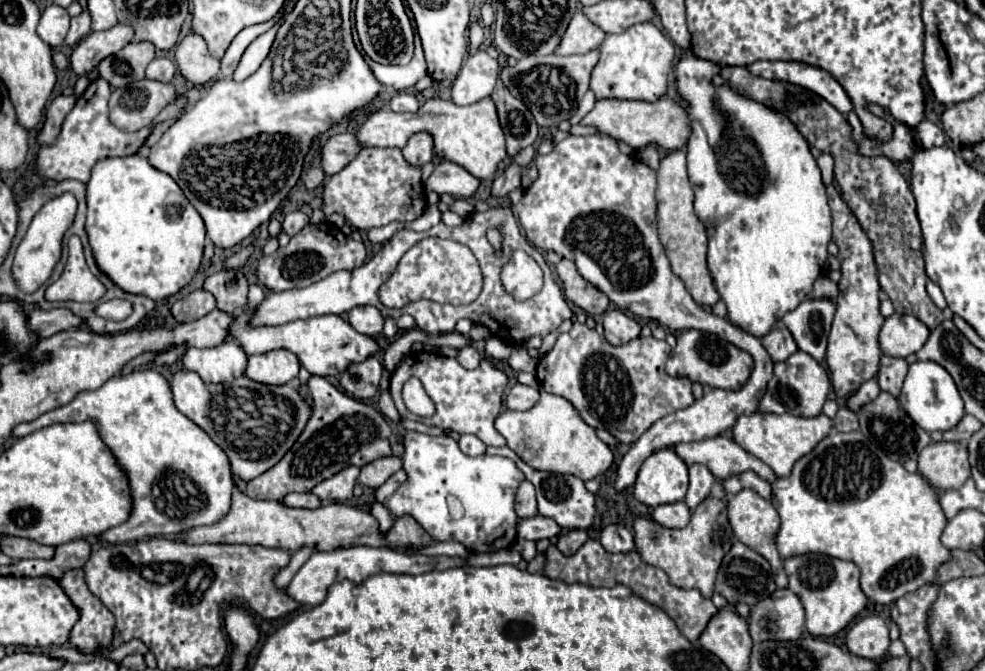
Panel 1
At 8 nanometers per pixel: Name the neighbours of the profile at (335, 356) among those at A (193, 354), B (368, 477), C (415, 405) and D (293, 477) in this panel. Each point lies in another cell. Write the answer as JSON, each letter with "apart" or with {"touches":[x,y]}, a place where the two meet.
{"A":{"touches":[241,345]},"B":"apart","C":"apart","D":{"touches":[319,375]}}

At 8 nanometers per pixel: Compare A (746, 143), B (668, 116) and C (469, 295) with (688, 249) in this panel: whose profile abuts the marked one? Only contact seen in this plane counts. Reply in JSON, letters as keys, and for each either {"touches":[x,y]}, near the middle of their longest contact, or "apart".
{"A":{"touches":[703,224]},"B":{"touches":[674,149]},"C":"apart"}

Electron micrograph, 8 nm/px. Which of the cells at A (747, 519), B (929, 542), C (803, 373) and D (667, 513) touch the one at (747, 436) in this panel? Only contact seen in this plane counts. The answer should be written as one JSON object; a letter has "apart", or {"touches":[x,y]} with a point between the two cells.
{"A":"apart","B":{"touches":[808,452]},"C":{"touches":[789,414]},"D":"apart"}

